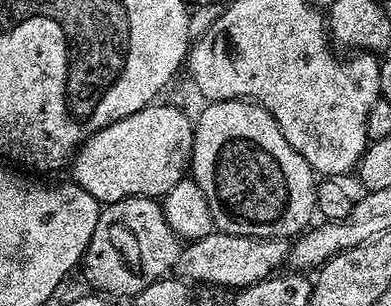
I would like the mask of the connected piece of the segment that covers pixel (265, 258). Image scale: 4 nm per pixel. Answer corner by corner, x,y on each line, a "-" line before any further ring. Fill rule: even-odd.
216,230
205,238
190,241
180,251
174,271
182,279
199,286
220,284
223,288
238,290
268,279
273,273
282,269
279,267
285,264
288,256
289,244
286,239
278,240
272,236
234,236

